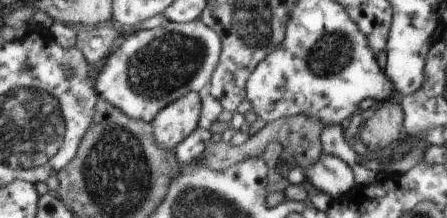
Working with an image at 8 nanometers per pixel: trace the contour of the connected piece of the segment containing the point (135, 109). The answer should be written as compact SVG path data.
M199 19L185 23L165 21L149 30L135 31L121 41L114 51L108 52L108 56L96 68L94 73L96 96L106 100L108 104L113 104L132 120L149 123L166 105L182 98L188 92L200 92L204 84L211 80L216 62L219 62L222 55L222 39L211 27L204 26Z

